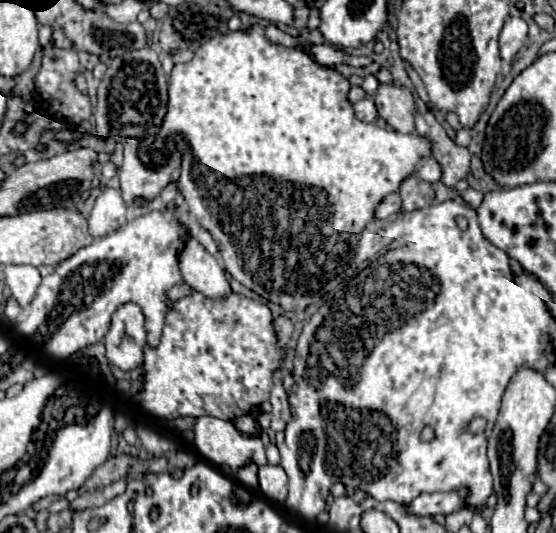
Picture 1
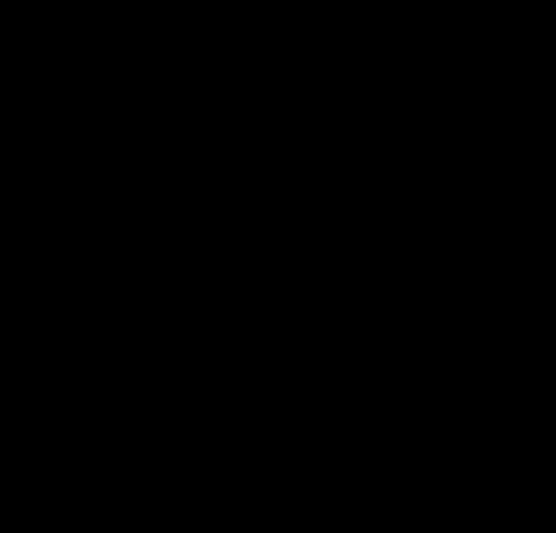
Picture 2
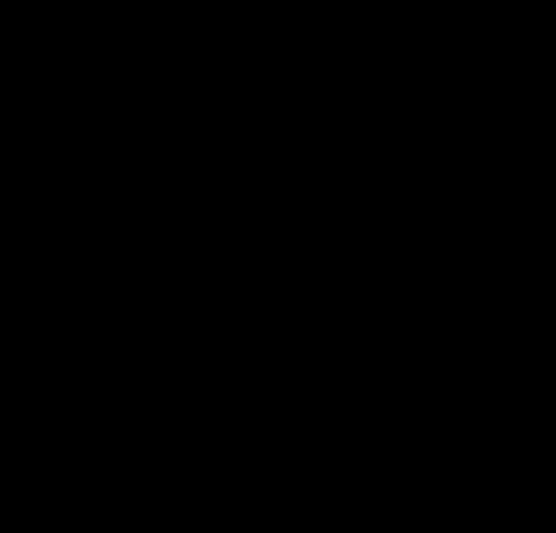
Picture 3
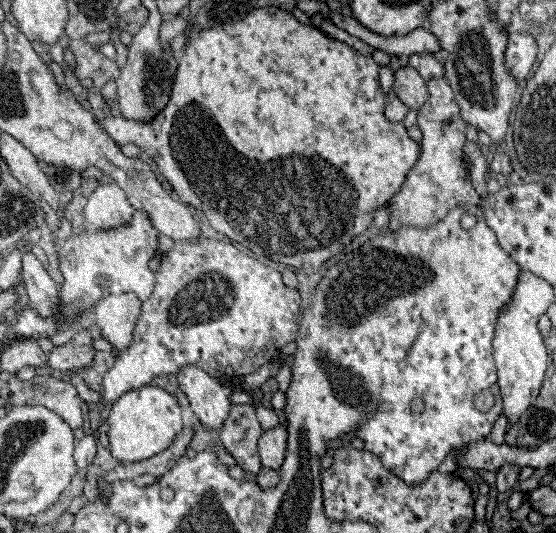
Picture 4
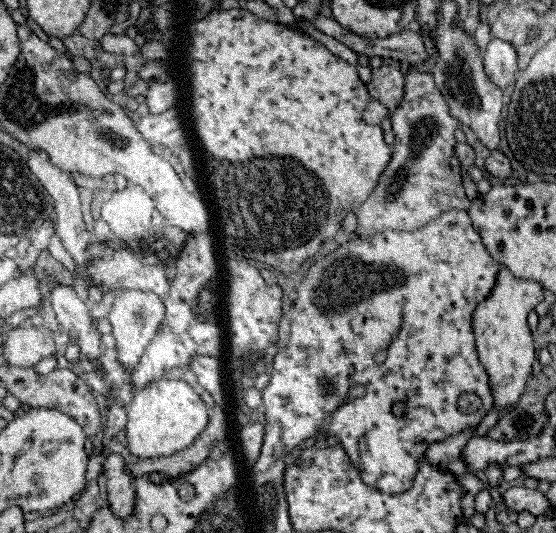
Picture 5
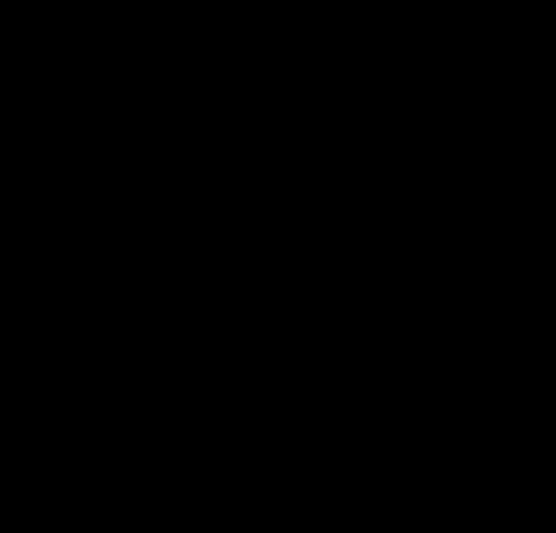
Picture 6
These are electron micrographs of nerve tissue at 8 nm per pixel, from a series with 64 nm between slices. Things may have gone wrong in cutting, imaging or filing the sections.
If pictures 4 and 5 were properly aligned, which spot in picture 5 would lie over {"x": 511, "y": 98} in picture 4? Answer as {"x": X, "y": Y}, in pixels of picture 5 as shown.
{"x": 498, "y": 99}

